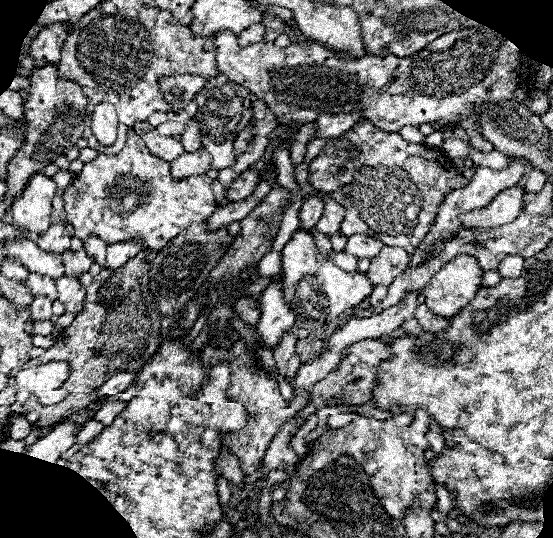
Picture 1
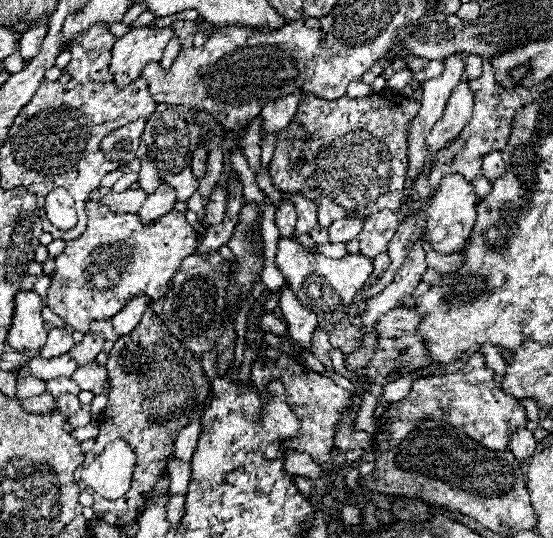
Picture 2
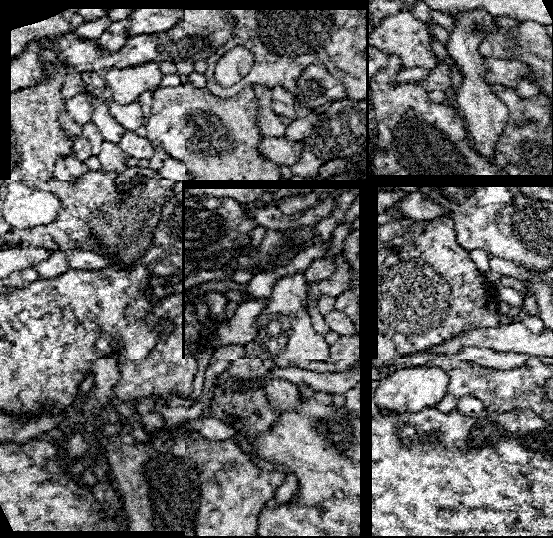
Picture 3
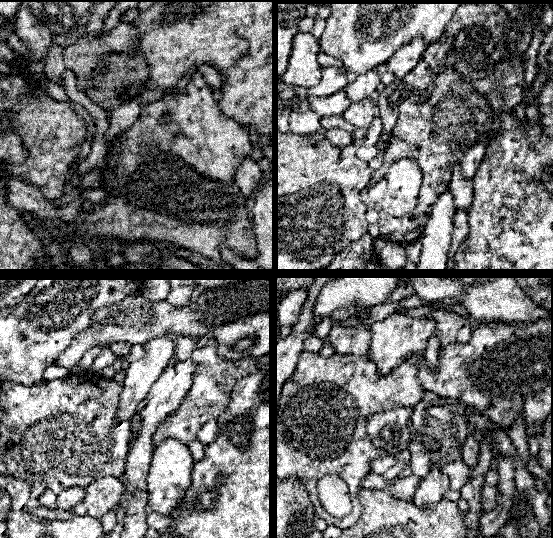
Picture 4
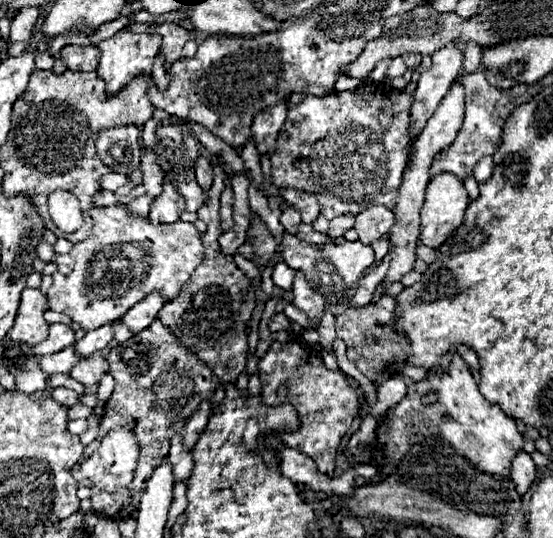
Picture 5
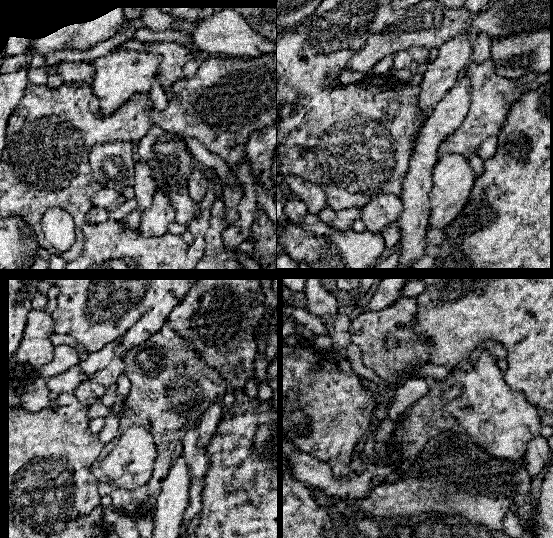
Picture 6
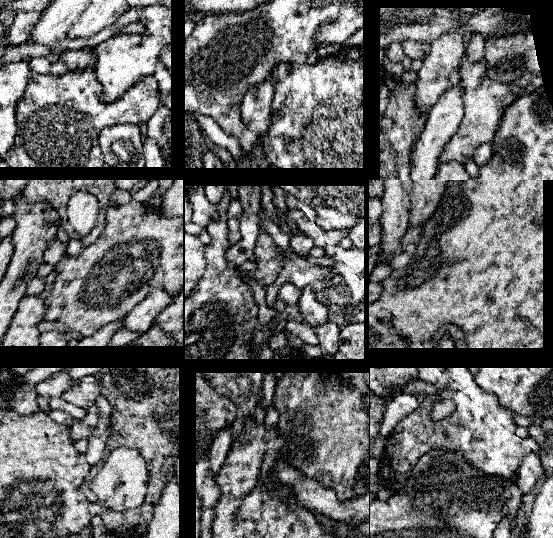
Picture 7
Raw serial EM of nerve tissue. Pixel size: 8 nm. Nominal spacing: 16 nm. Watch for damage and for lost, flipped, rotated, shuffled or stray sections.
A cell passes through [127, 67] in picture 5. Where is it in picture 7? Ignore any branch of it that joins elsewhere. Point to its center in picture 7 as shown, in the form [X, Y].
[123, 60]

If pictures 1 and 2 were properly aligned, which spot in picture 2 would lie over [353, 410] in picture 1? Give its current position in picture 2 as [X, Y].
[422, 374]

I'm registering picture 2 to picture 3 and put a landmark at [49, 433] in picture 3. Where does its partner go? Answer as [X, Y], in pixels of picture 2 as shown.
[328, 536]

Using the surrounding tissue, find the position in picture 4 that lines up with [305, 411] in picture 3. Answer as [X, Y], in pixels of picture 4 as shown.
[150, 24]

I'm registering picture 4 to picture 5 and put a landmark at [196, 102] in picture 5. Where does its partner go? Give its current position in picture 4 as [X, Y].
[468, 386]

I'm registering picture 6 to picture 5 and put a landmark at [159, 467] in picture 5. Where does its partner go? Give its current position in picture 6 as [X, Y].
[173, 467]

